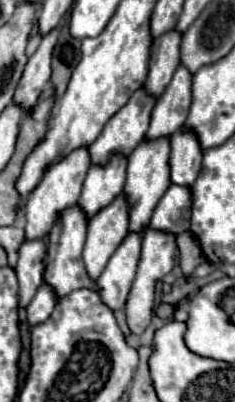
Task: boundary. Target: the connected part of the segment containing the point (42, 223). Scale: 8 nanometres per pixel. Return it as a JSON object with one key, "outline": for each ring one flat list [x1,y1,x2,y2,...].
{"outline":[[76,149,76,153,70,153,60,165,54,165,44,173,44,179,40,185,30,193,28,203,26,203,26,239,36,241,36,239,46,239,48,233,52,231,54,223,60,219,62,211,74,207,80,199,82,183,86,179,86,173,90,169,90,157,88,149]]}

